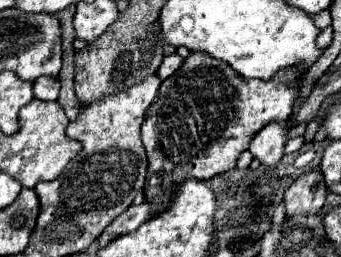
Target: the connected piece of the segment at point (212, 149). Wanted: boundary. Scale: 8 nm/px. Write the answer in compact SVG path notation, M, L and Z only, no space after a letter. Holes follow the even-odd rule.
M191 52L183 66L171 74L167 80L161 82L157 98L147 110L147 118L141 128L143 146L147 150L149 158L149 170L147 170L147 184L145 184L145 200L151 204L151 216L157 216L165 212L171 206L171 200L175 196L175 188L189 178L209 180L217 174L223 174L227 170L233 170L237 166L237 158L243 150L249 148L249 142L253 136L267 126L269 122L281 122L287 120L291 114L291 106L297 98L295 88L287 86L291 84L297 72L291 68L280 70L272 79L267 80L243 80L229 64L223 64L223 60L215 60L207 56L207 52ZM161 172L169 174L173 180L173 186L169 190L161 188Z

